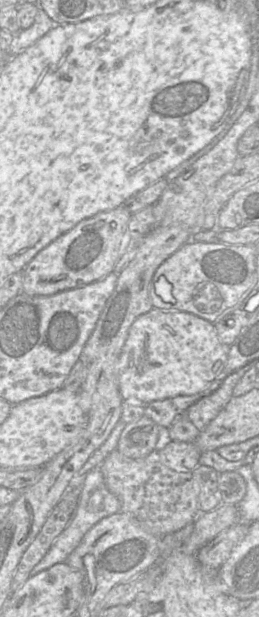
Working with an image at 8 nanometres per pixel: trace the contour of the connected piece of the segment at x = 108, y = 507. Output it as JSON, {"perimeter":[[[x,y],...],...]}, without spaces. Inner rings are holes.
{"perimeter":[[[96,467],[87,473],[85,481],[83,483],[81,494],[78,499],[77,508],[73,514],[67,527],[57,537],[54,543],[51,545],[49,551],[36,564],[30,572],[30,577],[38,574],[39,572],[50,568],[51,566],[65,562],[67,557],[72,551],[80,544],[85,534],[101,519],[117,513],[121,510],[121,504],[119,499],[111,493],[104,481],[104,477],[100,467]]]}

